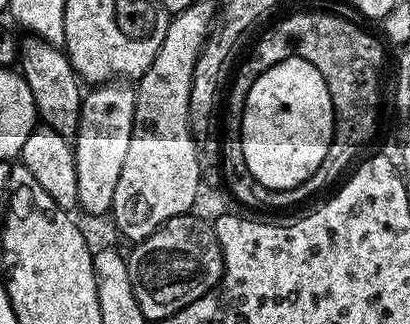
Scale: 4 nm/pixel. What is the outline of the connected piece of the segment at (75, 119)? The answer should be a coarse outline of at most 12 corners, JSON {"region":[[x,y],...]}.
{"region":[[28,35],[18,69],[36,116],[75,138],[82,82],[63,48]]}

